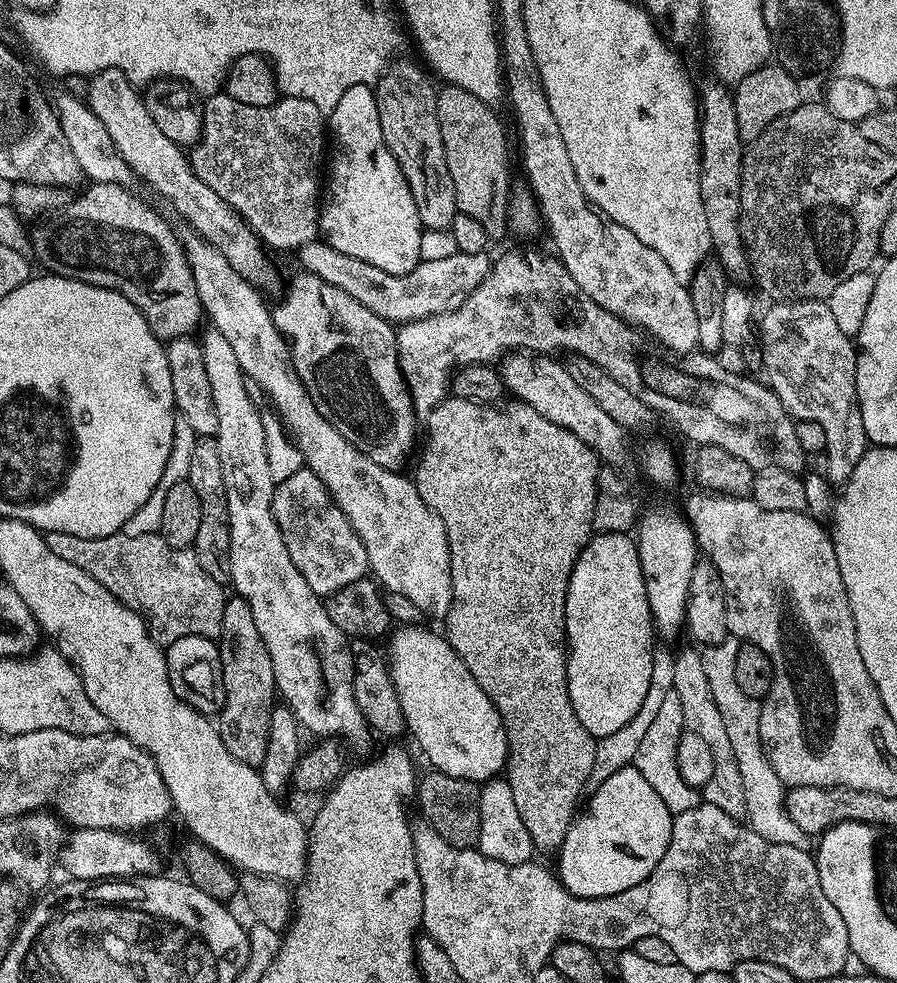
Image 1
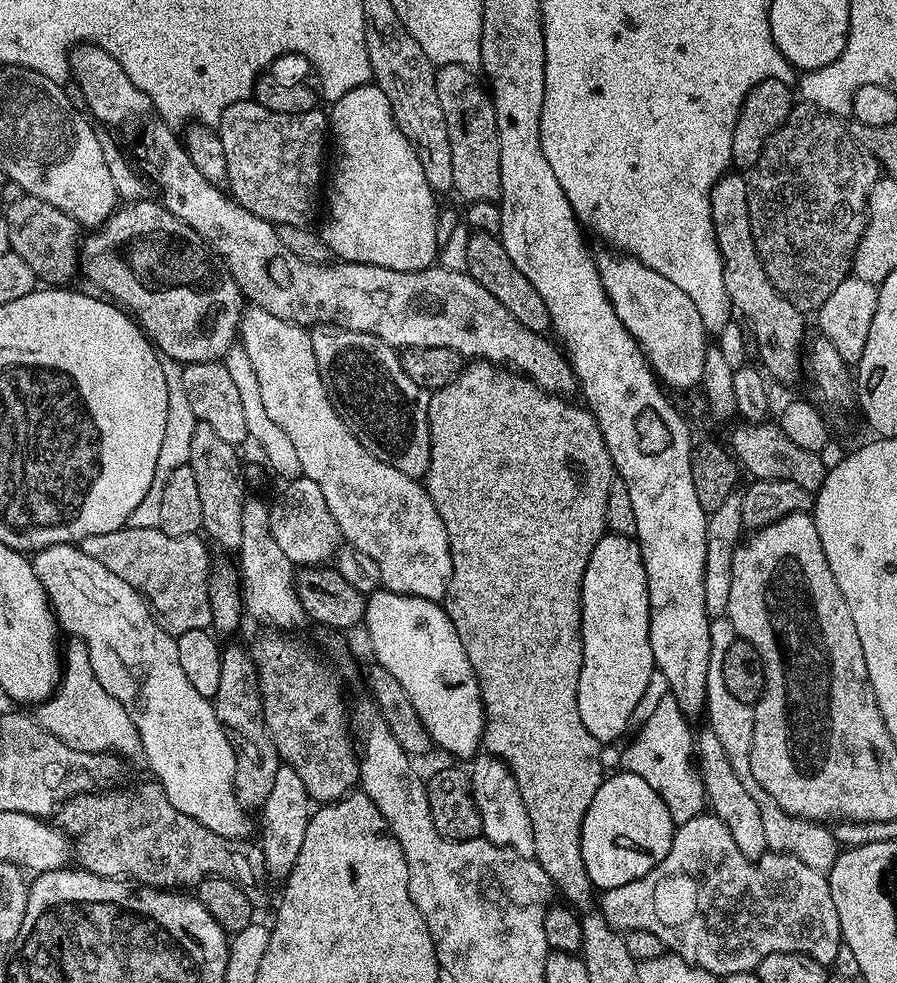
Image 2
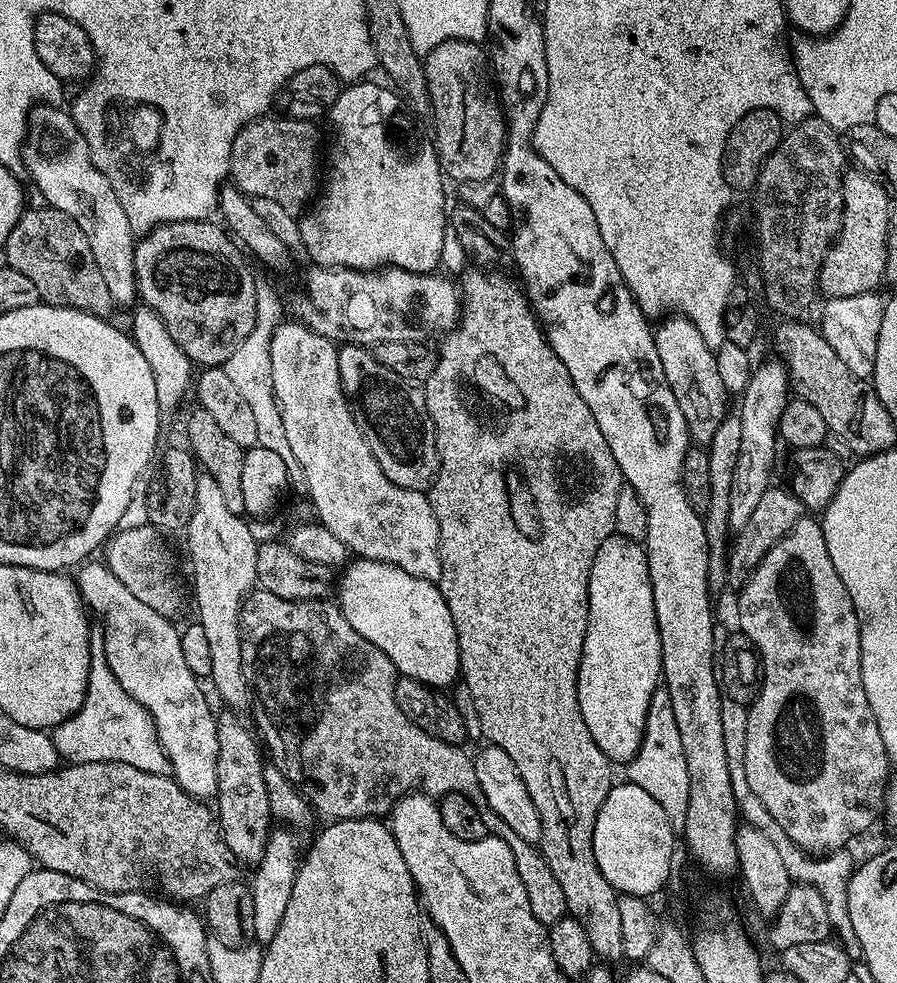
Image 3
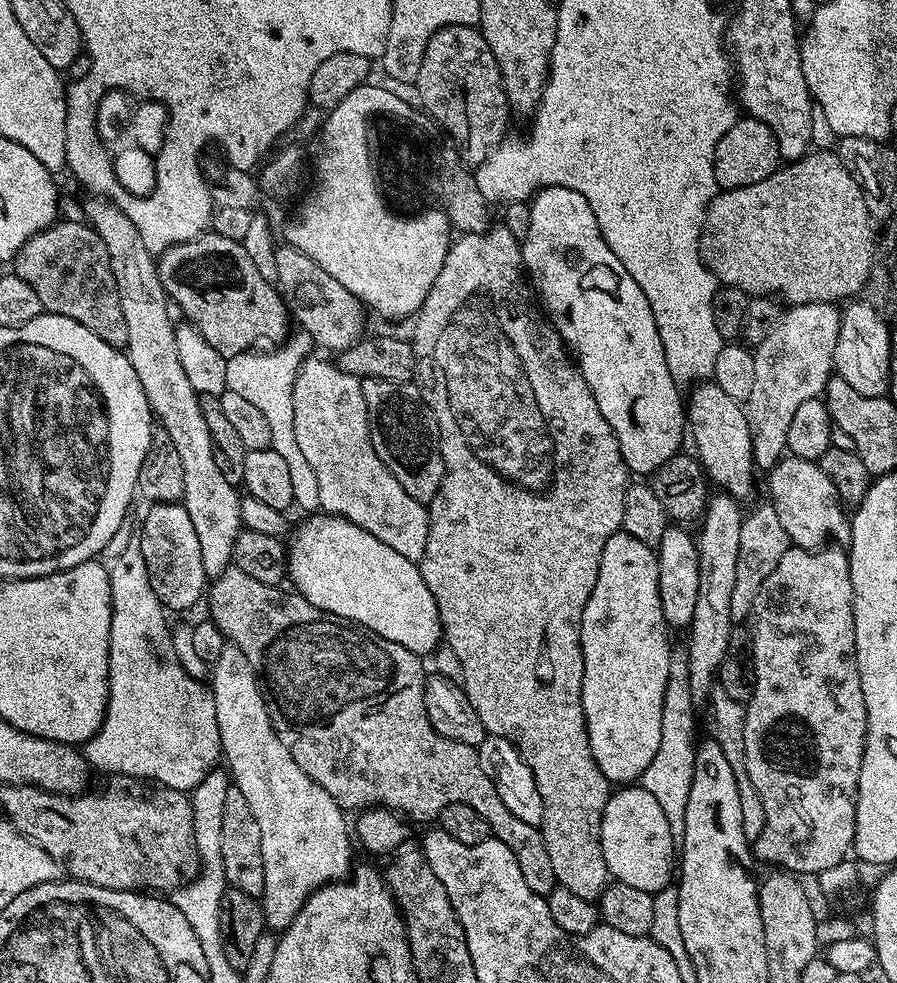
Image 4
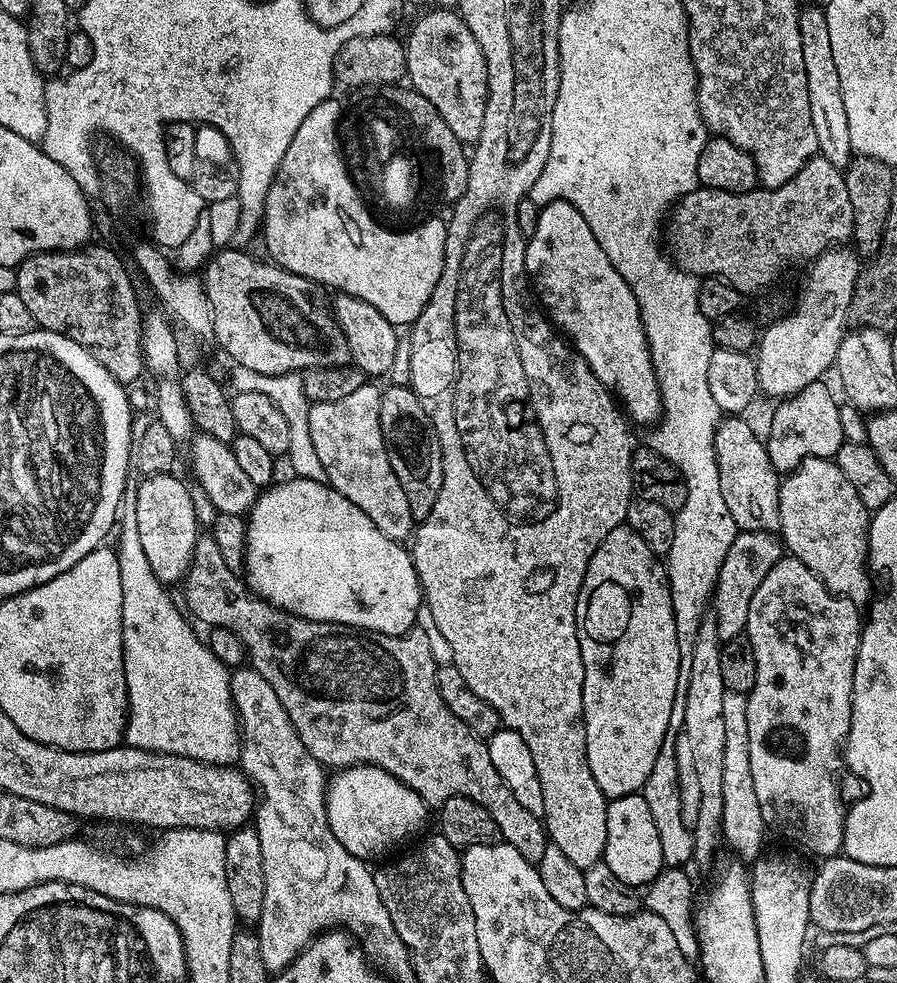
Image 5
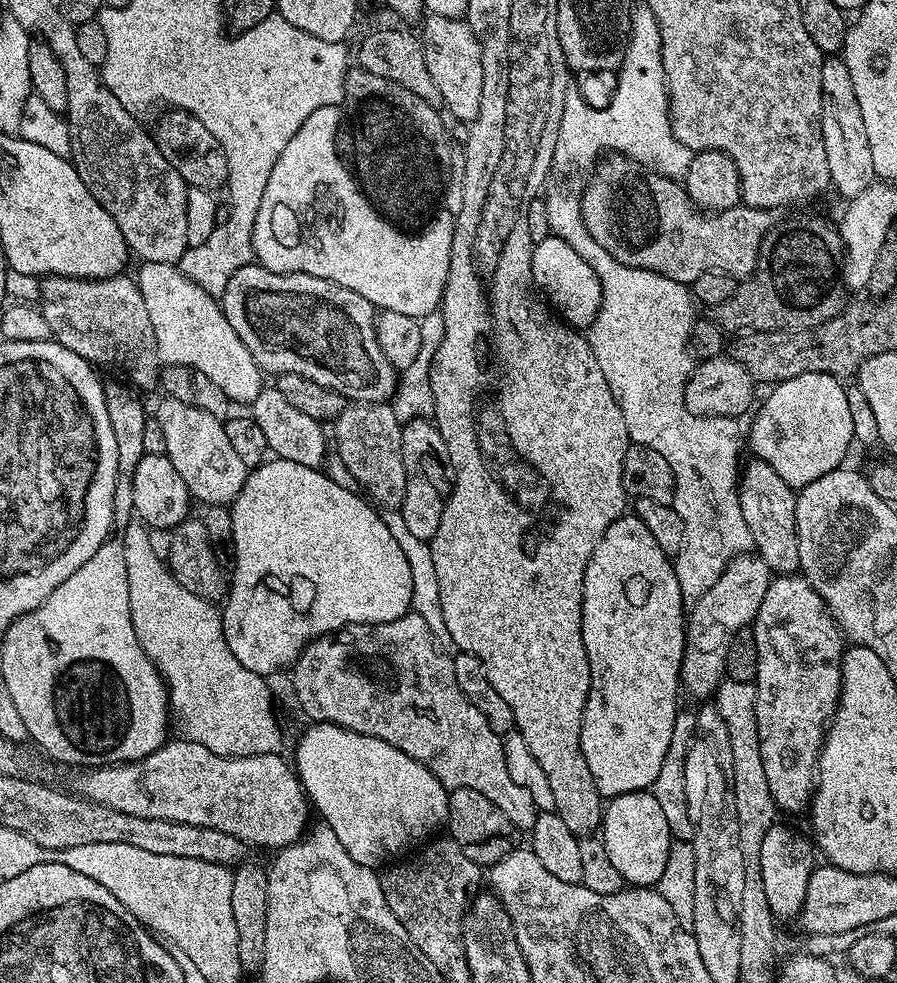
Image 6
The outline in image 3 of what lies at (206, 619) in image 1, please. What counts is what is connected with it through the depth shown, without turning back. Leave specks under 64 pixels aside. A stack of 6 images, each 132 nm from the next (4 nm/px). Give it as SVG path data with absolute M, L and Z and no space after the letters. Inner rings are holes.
M151 524L134 526L134 530L117 531L107 541L103 549L103 563L134 594L134 598L146 602L158 614L162 614L168 620L175 621L176 615L184 608L184 580L180 577L180 568L176 565L176 556L168 549L165 537Z

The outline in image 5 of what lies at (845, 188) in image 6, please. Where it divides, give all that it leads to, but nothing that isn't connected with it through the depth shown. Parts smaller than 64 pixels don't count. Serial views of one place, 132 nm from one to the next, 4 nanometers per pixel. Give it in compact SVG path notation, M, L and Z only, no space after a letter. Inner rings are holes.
M805 5L799 14L799 34L802 37L802 58L806 67L807 89L809 91L810 116L819 144L819 155L834 166L844 169L854 156L850 146L849 122L846 106L842 99L838 69L831 51L830 30L827 29L823 7Z

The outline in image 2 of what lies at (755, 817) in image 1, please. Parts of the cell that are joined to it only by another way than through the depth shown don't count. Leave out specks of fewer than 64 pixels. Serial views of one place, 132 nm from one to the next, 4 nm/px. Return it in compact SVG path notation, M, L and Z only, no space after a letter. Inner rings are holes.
M717 616L710 623L710 634L714 637L715 646L710 650L710 670L706 674L706 717L708 716L707 727L714 734L718 734L718 742L722 742L723 749L726 750L726 758L730 758L730 766L734 768L734 774L738 776L742 786L746 786L746 791L750 793L750 798L758 802L758 810L762 810L762 827L766 829L766 842L769 849L774 852L785 852L798 862L806 862L810 870L818 870L828 873L834 866L836 857L842 851L842 845L836 841L832 828L827 823L814 820L803 820L800 816L792 816L754 778L750 770L750 746L754 746L754 714L755 707L746 702L738 702L734 694L726 686L726 681L722 678L722 658L726 654L730 638L736 636L734 626L728 621L727 616Z

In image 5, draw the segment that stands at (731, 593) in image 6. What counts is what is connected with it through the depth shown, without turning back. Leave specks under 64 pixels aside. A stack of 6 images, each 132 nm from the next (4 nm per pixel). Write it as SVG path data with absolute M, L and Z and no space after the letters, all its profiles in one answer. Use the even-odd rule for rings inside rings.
M737 531L730 551L726 553L726 562L722 562L714 597L710 602L710 612L716 622L716 632L721 641L741 635L748 627L750 601L758 591L758 586L774 570L774 566L785 555L786 549L775 532Z

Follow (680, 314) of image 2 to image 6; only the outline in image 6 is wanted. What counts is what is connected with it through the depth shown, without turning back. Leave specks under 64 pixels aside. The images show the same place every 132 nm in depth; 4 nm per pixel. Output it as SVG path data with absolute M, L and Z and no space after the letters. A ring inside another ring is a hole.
M757 458L750 460L743 469L738 487L742 516L746 518L746 526L750 526L755 555L764 559L766 566L773 574L799 573L800 559L796 533L797 493L766 462Z

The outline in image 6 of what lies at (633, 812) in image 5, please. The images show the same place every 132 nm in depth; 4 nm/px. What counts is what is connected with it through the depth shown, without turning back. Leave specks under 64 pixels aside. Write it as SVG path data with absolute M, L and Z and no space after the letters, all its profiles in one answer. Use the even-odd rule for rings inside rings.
M645 790L627 792L607 801L602 812L602 839L606 854L610 854L610 863L622 874L625 885L654 886L662 878L666 854L670 854L674 837L662 806L658 806L658 798Z

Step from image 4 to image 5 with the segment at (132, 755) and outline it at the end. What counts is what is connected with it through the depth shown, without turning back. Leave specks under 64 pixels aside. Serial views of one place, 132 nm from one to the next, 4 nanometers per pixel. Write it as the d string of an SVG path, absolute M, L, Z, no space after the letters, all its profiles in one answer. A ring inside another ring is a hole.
M132 478L124 484L122 511L118 516L120 544L115 545L118 570L122 570L122 642L128 691L128 724L124 728L124 739L130 748L178 754L200 760L203 764L231 765L240 752L240 730L232 703L230 668L214 655L203 639L200 638L200 641L196 637L181 605L172 601L172 596L168 593L171 591L151 570L138 532L135 509L135 503L138 502L137 485L137 481Z

